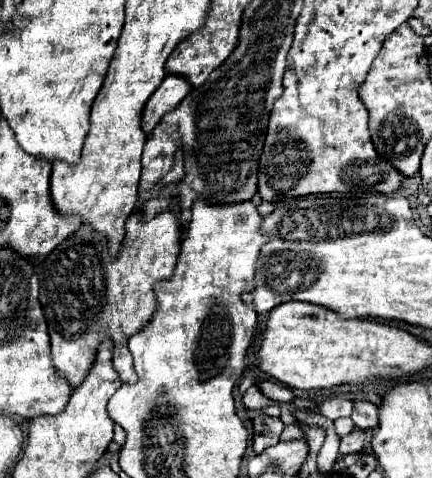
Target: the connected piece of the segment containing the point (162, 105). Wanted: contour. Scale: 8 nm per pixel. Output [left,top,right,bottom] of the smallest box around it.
[141,76,191,134]

